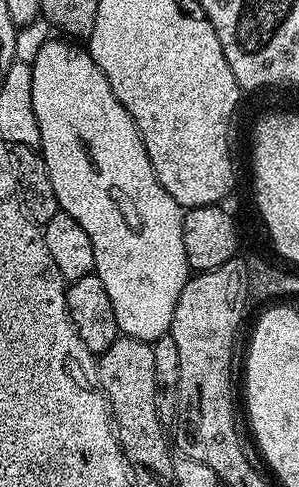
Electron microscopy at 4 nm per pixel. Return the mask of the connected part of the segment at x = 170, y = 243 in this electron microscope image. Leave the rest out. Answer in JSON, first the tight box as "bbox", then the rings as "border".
{"bbox":[32,38,192,344],"border":[[[65,38],[50,39],[32,58],[32,93],[33,105],[36,109],[36,121],[40,125],[40,141],[42,160],[44,165],[48,165],[48,178],[52,181],[52,189],[56,192],[56,201],[59,208],[68,217],[72,217],[88,233],[92,241],[94,250],[94,271],[104,281],[104,289],[108,292],[108,301],[112,301],[112,309],[116,313],[116,325],[119,332],[125,338],[139,339],[145,343],[153,344],[155,341],[163,338],[169,332],[172,325],[172,317],[176,313],[176,301],[184,289],[186,280],[190,278],[192,272],[186,254],[184,253],[184,229],[182,228],[182,217],[184,208],[160,185],[156,173],[152,169],[152,161],[148,161],[148,153],[144,149],[144,141],[132,121],[132,117],[116,101],[112,93],[112,85],[108,85],[108,77],[96,65],[96,61],[90,55],[85,46],[79,45],[74,41],[67,41]]]}

